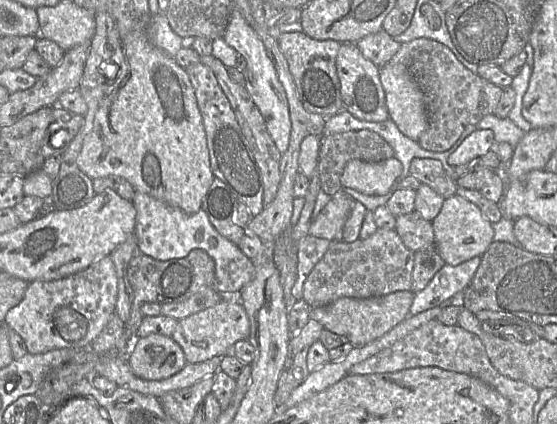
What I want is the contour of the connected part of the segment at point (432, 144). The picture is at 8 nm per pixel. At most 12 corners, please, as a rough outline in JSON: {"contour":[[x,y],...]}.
{"contour":[[428,38],[402,43],[429,122],[417,141],[447,151],[482,119],[488,81]]}

